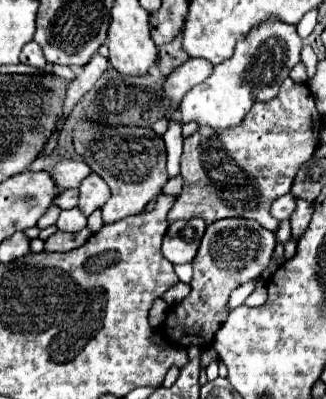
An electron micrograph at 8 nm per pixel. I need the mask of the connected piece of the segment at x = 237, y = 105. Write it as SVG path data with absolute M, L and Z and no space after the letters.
M271 19L259 27L253 27L253 31L237 43L233 57L221 65L215 65L213 73L183 97L183 103L179 107L181 123L195 121L199 127L213 129L237 127L237 123L241 123L245 115L251 111L253 103L267 103L273 97L277 97L285 77L301 61L301 47L303 41L297 35L295 25Z

